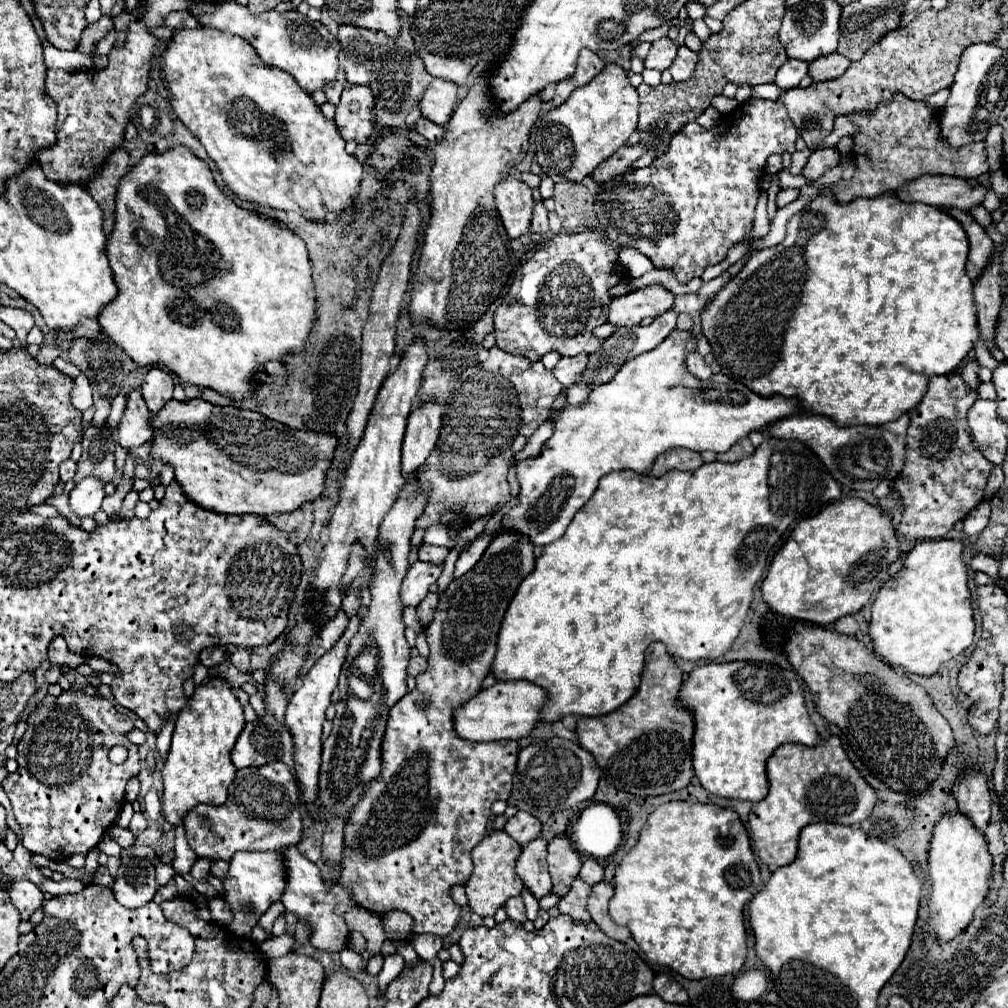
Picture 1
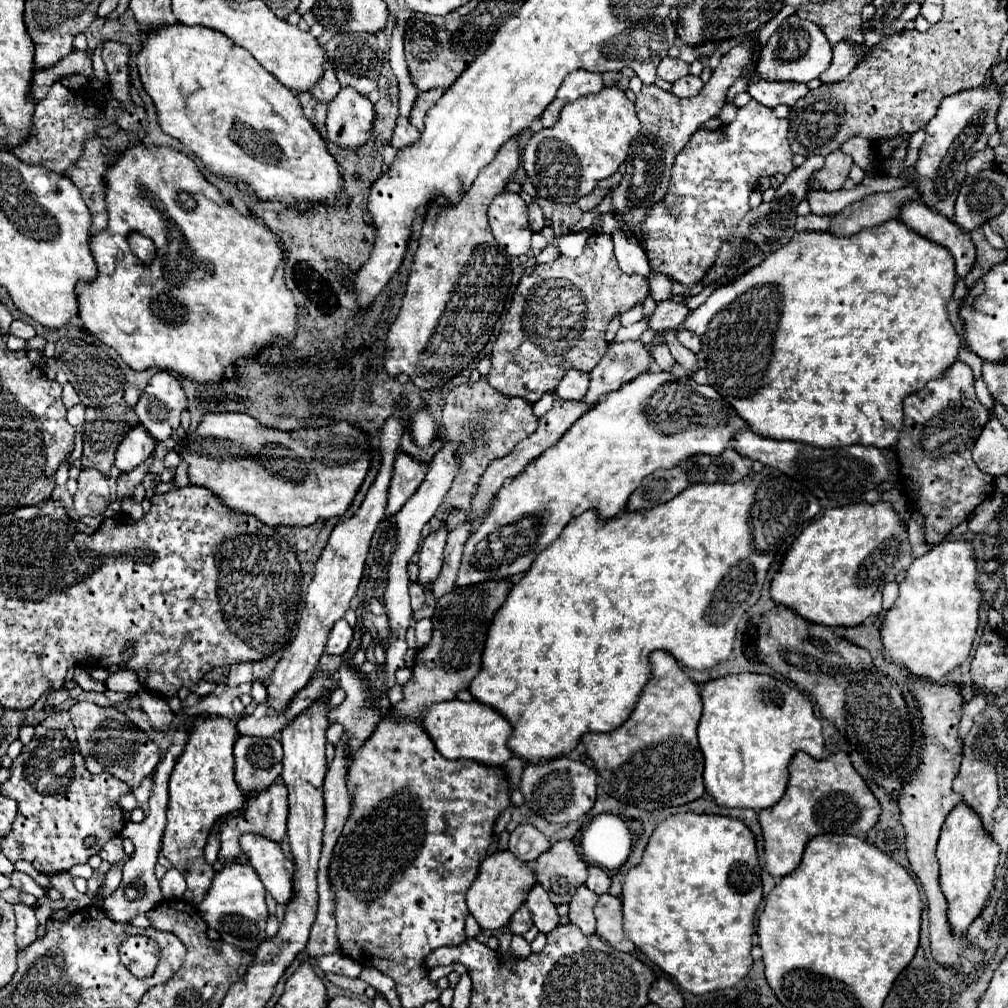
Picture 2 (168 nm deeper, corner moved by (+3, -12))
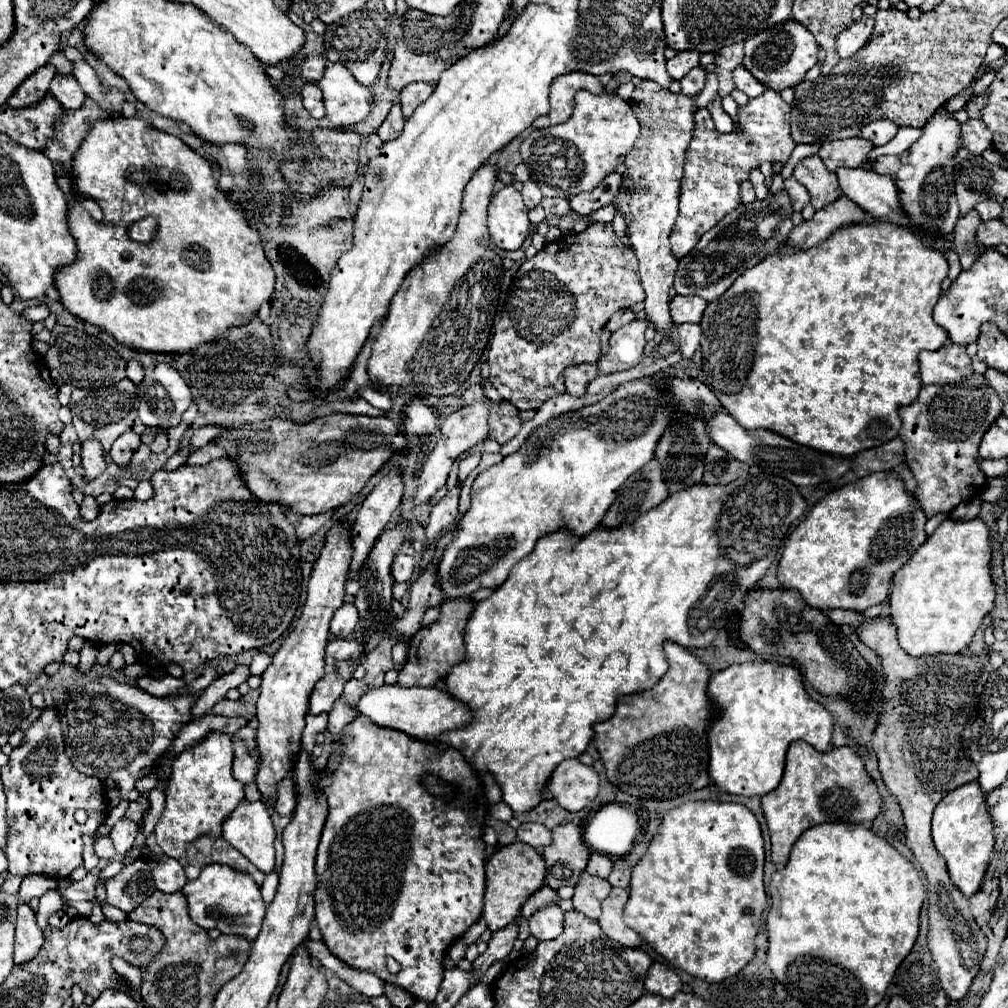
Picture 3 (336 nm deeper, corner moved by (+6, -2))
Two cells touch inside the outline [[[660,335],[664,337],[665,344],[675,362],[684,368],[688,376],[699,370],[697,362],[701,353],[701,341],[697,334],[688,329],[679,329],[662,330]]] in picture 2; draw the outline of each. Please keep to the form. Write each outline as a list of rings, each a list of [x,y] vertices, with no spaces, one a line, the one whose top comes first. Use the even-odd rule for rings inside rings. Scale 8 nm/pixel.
[[[688,329],[677,330],[678,341],[680,341],[681,346],[685,346],[688,350],[700,356],[701,353],[701,341],[697,334],[691,332]]]
[[[662,330],[660,335],[664,337],[665,344],[668,346],[667,348],[670,350],[670,354],[672,354],[674,360],[676,360],[675,362],[684,368],[688,376],[699,370],[697,362],[700,356],[685,348],[685,346],[680,345],[677,331]]]

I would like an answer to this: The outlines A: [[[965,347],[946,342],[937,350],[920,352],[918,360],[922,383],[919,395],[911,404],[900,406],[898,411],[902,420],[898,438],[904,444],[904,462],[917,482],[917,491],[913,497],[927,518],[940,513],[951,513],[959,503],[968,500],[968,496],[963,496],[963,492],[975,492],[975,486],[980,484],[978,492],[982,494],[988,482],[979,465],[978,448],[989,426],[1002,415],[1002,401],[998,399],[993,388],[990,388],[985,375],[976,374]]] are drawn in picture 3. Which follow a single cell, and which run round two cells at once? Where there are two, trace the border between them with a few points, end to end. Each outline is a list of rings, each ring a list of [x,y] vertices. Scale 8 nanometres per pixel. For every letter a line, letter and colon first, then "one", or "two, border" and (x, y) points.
A: one

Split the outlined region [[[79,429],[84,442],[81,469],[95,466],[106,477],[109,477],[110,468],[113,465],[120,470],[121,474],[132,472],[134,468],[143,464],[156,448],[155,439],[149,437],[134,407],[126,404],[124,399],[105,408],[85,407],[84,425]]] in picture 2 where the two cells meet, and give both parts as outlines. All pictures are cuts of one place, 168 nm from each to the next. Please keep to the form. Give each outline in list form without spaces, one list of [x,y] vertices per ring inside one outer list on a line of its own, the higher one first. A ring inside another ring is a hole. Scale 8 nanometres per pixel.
[[[124,399],[105,408],[85,407],[84,425],[79,428],[84,442],[81,469],[95,466],[97,470],[100,470],[101,474],[109,477],[110,468],[114,465],[116,451],[120,446],[121,439],[124,439],[124,435],[134,425],[141,425],[141,422],[135,413],[134,407],[126,404]]]
[[[134,425],[121,439],[118,446],[114,465],[121,474],[132,472],[134,468],[143,464],[156,448],[155,439],[149,437],[142,425]]]

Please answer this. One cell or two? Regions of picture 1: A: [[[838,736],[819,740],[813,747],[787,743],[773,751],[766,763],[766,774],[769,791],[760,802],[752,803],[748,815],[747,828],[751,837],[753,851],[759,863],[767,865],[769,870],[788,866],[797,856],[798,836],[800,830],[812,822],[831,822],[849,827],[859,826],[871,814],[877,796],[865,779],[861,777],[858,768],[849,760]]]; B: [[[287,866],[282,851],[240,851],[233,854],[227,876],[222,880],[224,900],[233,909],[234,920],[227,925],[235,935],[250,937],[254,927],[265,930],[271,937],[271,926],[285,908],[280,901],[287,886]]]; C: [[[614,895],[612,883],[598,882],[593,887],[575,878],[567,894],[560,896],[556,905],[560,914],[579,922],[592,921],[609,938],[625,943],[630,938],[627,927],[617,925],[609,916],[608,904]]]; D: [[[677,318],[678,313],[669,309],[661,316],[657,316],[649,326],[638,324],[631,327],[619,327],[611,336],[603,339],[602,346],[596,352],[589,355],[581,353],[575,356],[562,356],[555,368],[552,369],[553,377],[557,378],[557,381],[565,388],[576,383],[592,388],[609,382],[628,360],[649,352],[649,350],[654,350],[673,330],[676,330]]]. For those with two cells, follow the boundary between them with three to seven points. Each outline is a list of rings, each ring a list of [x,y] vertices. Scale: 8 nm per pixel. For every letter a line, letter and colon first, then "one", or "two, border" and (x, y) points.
A: one
B: two, border (279, 901), (275, 901), (258, 918), (256, 926)
C: two, border (592, 887), (585, 903), (586, 911), (591, 920)
D: two, border (588, 355), (585, 368), (577, 376), (577, 382)

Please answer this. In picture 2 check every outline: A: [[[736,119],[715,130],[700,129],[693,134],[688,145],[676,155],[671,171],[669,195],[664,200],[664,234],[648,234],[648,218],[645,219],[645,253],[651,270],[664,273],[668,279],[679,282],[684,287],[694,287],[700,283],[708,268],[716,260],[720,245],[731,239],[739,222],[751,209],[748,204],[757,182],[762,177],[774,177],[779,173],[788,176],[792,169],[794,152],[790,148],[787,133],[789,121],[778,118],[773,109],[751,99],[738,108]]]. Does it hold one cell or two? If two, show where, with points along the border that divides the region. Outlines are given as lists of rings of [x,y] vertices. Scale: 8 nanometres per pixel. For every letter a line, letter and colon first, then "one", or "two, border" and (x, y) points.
A: one

